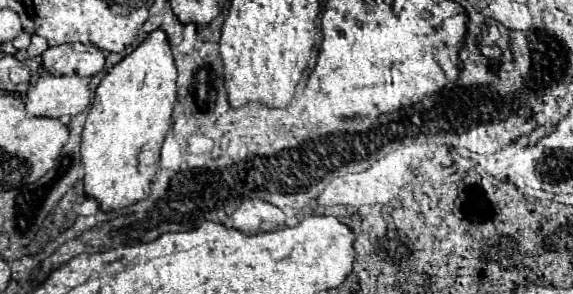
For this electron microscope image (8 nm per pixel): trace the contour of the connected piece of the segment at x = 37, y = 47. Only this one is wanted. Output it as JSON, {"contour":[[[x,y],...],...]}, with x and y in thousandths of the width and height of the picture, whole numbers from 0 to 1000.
{"contour":[[[59,116],[59,122],[56,122],[56,150],[52,150],[52,163],[49,163],[49,184],[56,184],[56,190],[73,190],[80,170],[84,170],[84,143],[80,143],[73,122]]]}

